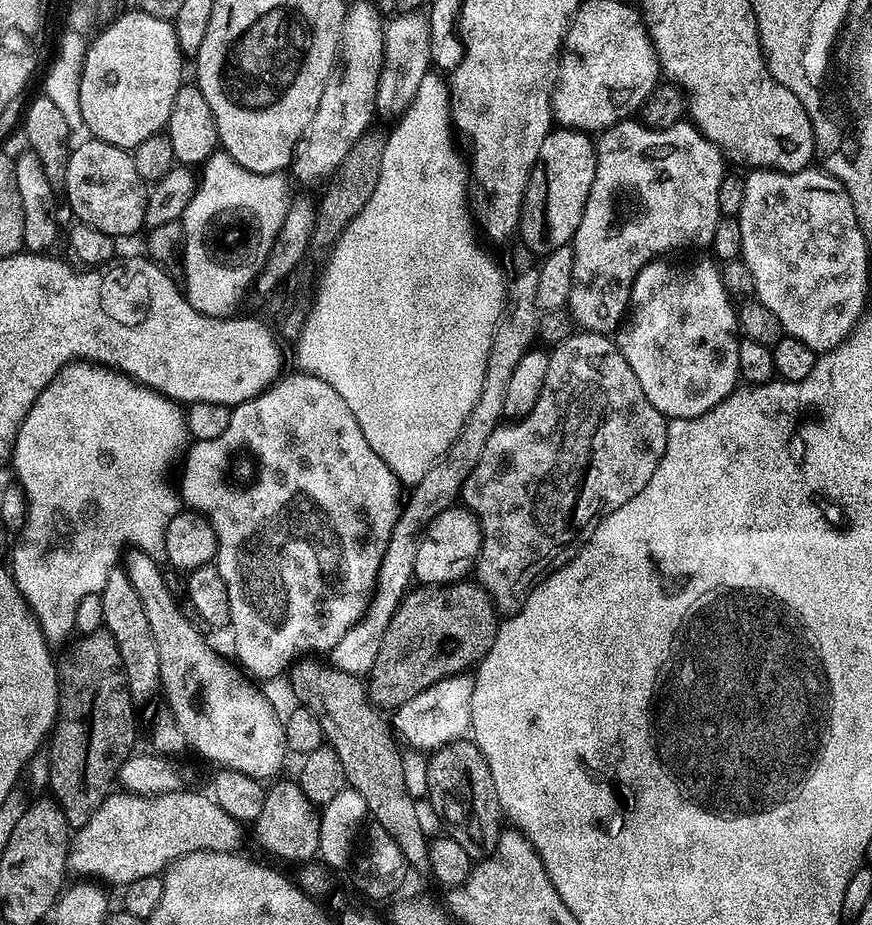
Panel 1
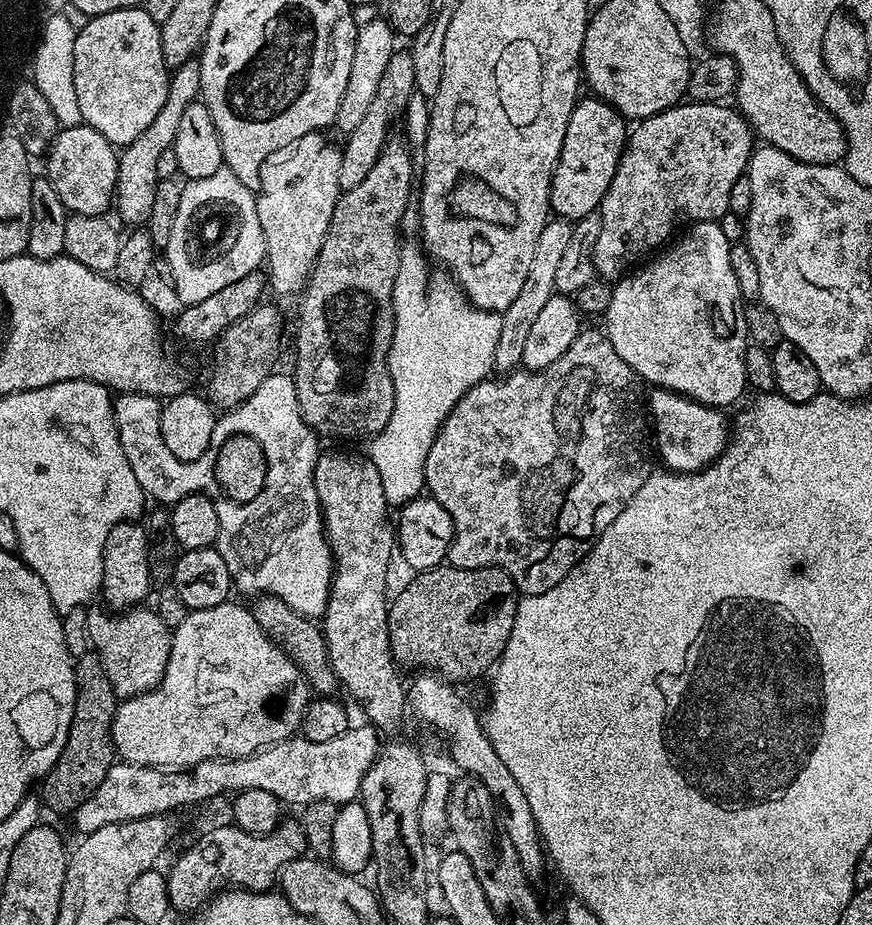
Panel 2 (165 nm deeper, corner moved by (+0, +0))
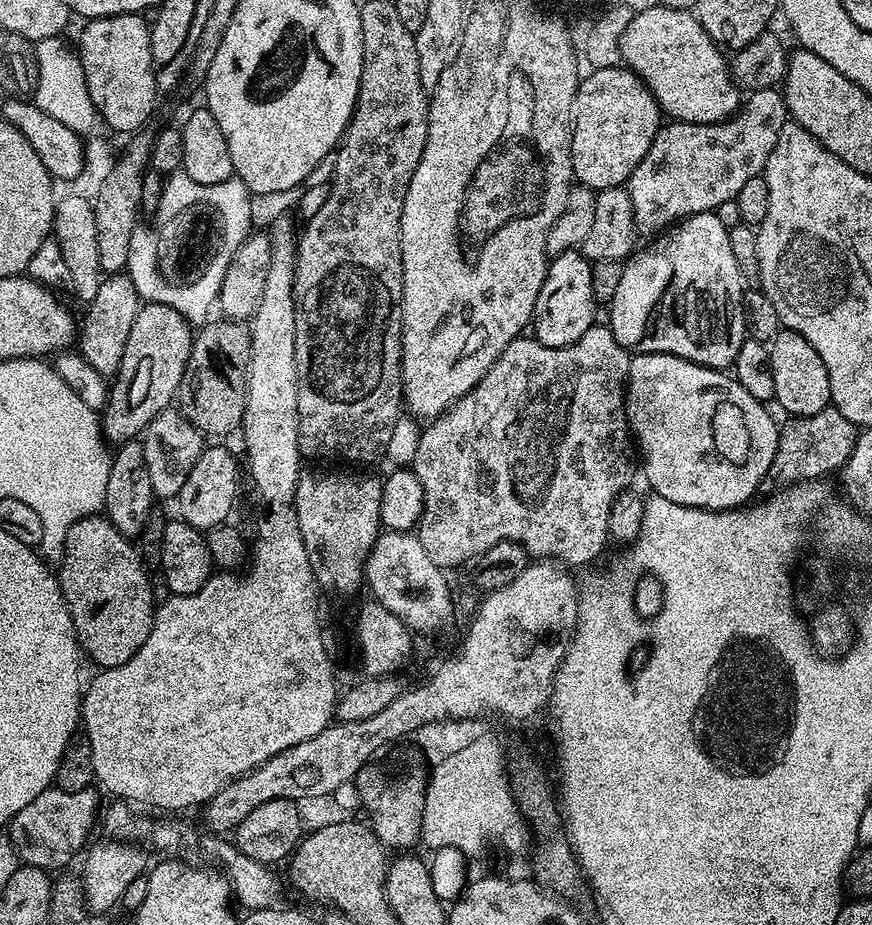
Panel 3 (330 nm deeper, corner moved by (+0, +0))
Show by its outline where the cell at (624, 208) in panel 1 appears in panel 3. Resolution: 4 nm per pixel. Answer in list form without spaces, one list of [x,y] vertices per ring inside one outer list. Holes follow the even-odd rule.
[[[767,90],[749,91],[740,110],[717,124],[691,124],[681,120],[665,123],[652,140],[650,150],[646,150],[646,158],[638,162],[626,185],[633,207],[635,231],[641,237],[652,238],[688,216],[699,212],[716,212],[731,205],[738,190],[742,190],[742,185],[763,173],[772,153],[772,144],[778,142],[778,134],[782,134],[782,126],[789,120],[783,91]]]

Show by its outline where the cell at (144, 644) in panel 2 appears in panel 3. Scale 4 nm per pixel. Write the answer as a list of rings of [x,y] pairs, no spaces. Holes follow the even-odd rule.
[[[107,518],[79,520],[66,534],[64,551],[58,561],[58,579],[70,618],[74,622],[76,641],[85,653],[92,655],[97,669],[122,666],[150,638],[152,623],[156,617],[157,601],[152,594],[152,580],[144,573],[141,557],[131,556],[133,541],[121,535]]]

